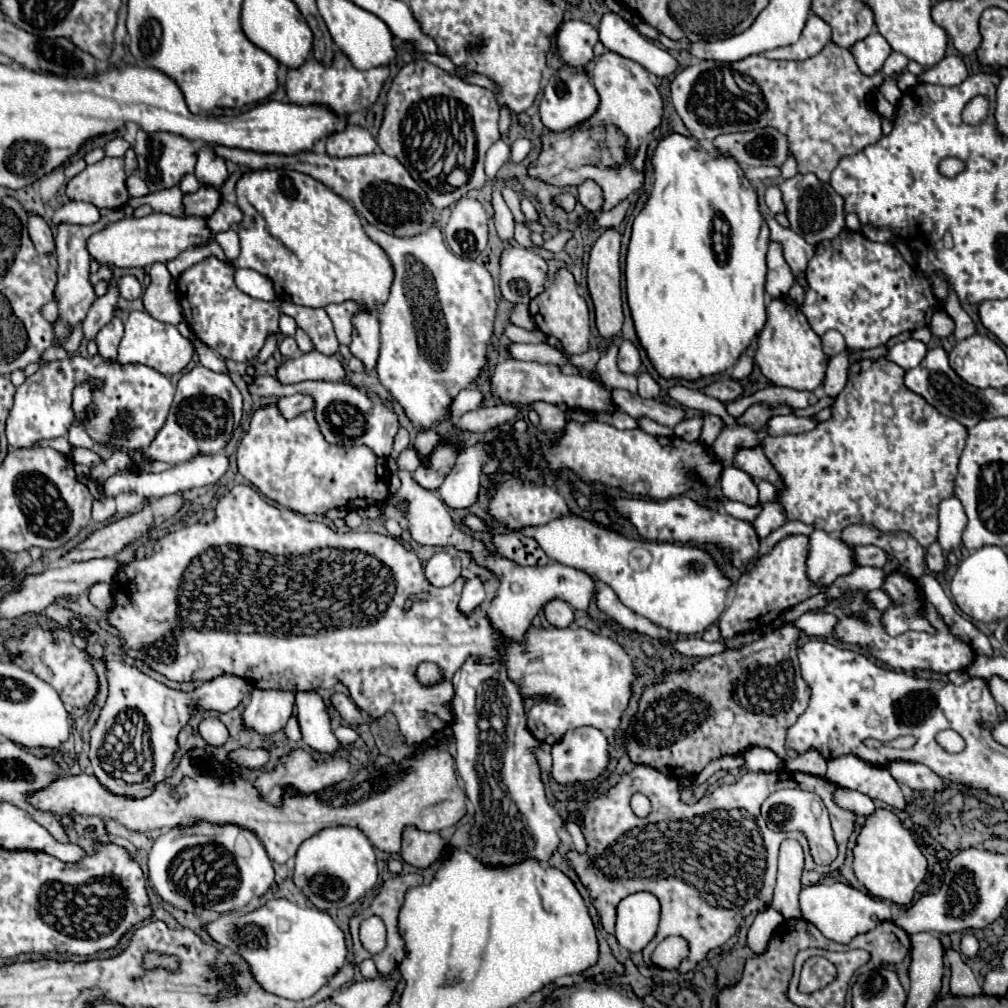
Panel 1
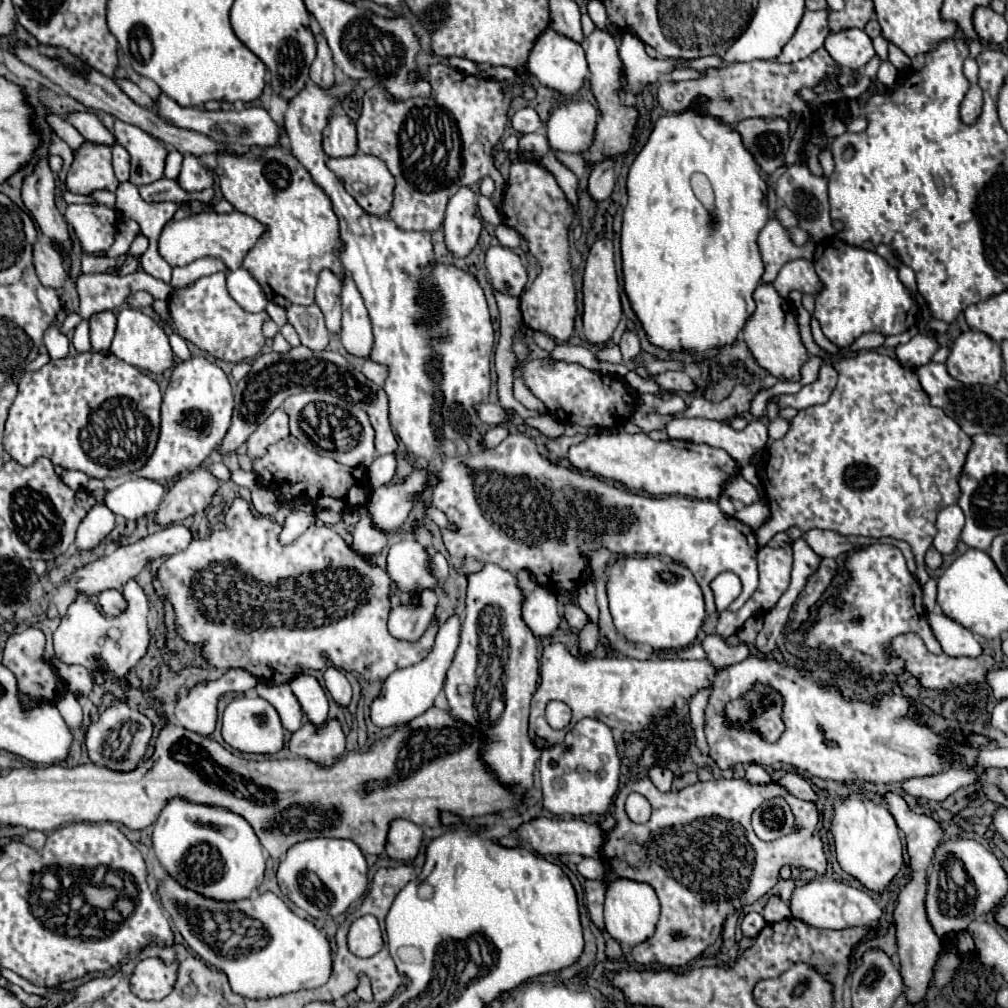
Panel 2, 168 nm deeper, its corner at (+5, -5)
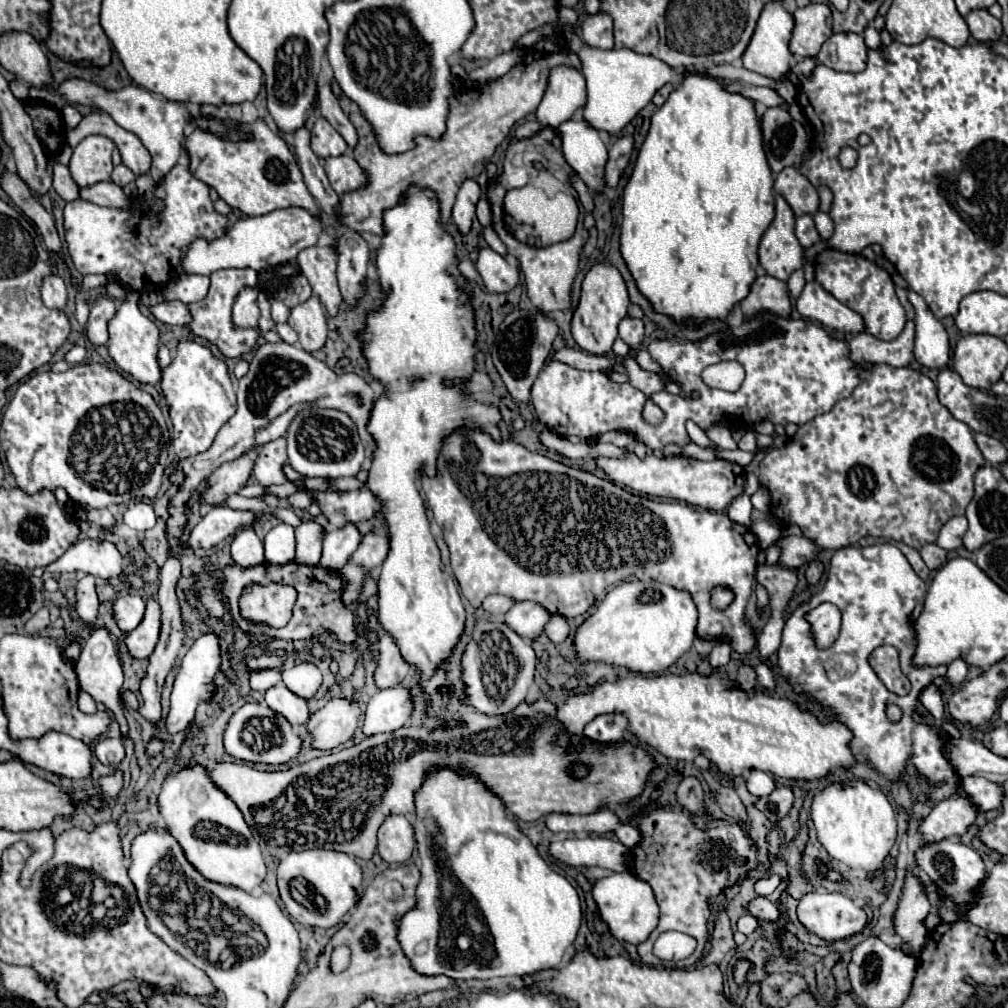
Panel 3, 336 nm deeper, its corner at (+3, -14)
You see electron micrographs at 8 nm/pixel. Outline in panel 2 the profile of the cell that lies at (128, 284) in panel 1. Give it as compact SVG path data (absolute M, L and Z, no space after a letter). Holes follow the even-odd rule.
M135 292L135 294L131 294L127 298L127 304L131 308L145 308L145 306L151 306L153 302L155 302L155 298L151 294L147 294L147 292Z

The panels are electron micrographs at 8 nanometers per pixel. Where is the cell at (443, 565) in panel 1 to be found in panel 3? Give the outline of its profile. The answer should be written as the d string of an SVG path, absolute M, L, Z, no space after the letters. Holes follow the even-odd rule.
M381 631L377 647L381 651L379 665L375 669L377 687L385 689L385 687L393 687L393 685L401 683L405 679L407 671L411 669L411 665L403 659L395 637L391 633L387 633L387 631Z

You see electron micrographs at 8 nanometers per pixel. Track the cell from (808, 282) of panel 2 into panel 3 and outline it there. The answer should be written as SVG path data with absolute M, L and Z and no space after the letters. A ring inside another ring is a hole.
M811 281L805 285L801 297L797 299L797 311L801 313L801 317L819 321L821 325L825 325L825 329L831 329L837 333L855 335L863 331L863 319L847 305L839 303L817 281Z

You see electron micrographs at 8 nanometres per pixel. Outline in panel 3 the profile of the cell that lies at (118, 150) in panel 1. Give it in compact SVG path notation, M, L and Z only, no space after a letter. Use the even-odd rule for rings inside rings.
M65 107L63 111L61 111L61 115L63 115L63 121L65 121L65 125L67 125L67 129L75 129L79 123L81 123L81 119L83 119L83 115L75 109L75 107Z

